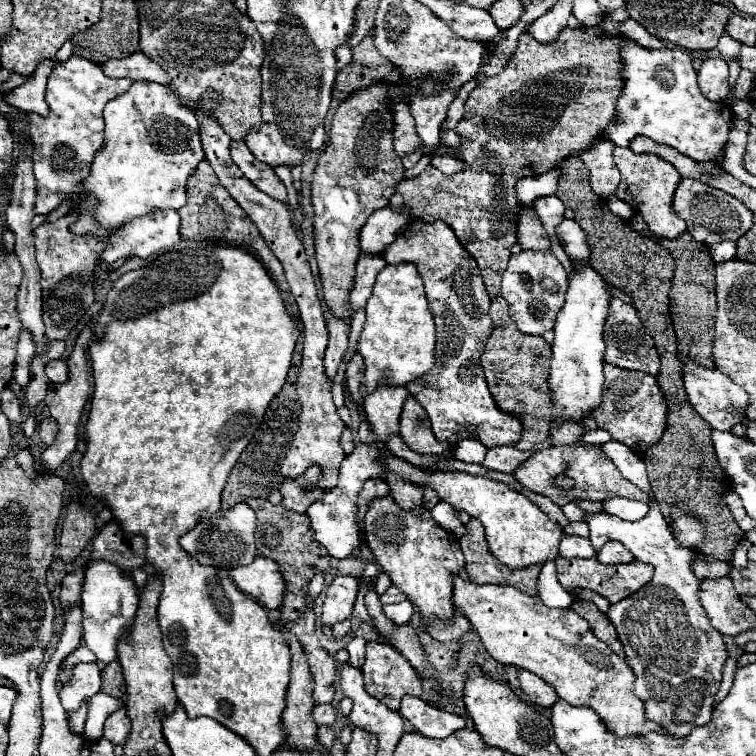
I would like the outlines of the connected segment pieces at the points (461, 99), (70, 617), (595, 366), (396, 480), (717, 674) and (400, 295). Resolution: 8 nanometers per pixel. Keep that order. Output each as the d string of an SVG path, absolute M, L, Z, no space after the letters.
M473 78L469 84L465 84L465 88L461 88L457 100L453 100L453 104L449 106L447 118L445 118L445 122L443 122L443 128L445 128L445 130L447 130L447 128L455 128L455 124L461 120L461 116L463 116L463 104L465 104L469 92L471 92L475 86L477 86L477 78Z
M73 606L67 612L67 624L63 628L63 636L59 640L59 646L55 654L51 656L51 666L57 666L69 652L77 650L83 640L83 628L81 628L81 608Z
M563 220L557 228L557 238L569 258L579 264L569 276L569 290L565 294L565 306L559 310L555 320L555 342L551 346L551 372L549 388L553 394L553 422L561 420L581 420L593 408L601 404L603 396L603 324L607 318L609 296L619 294L617 288L607 284L589 266L589 246L585 244L585 232L575 220Z
M387 474L385 482L389 484L389 492L393 496L393 500L405 508L405 510L413 510L413 508L421 508L423 502L423 492L419 486L411 484L409 480L403 480L401 476L395 474Z
M657 500L649 502L649 512L645 518L637 522L627 522L617 516L611 516L607 512L587 512L585 522L589 526L589 540L599 550L607 540L621 542L637 560L649 562L655 568L653 580L645 584L641 590L633 592L631 596L623 598L621 602L615 602L609 606L607 618L617 628L619 640L625 650L625 660L635 672L635 696L643 700L645 704L645 718L659 724L661 730L675 738L685 738L693 728L703 726L711 720L715 694L721 686L721 670L727 660L727 648L723 642L721 632L713 630L709 620L705 618L703 606L699 604L697 590L699 580L693 576L689 568L689 560L693 556L691 550L679 548L673 534L669 532L669 526L657 506Z
M387 264L377 276L365 312L367 320L357 350L365 360L363 388L367 394L371 394L379 384L405 386L433 368L435 324L415 264Z

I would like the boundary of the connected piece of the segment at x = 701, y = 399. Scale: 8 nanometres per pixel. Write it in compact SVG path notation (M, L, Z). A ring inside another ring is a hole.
M685 362L685 390L689 396L691 406L699 412L699 416L711 424L715 430L729 430L737 422L745 420L745 408L749 404L749 394L743 392L741 386L737 386L733 380L729 380L719 370L707 370L703 366L697 366L693 362Z

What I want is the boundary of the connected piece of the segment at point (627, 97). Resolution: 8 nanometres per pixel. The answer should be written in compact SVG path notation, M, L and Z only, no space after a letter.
M629 40L629 44L625 42L621 56L625 64L625 88L617 100L615 112L621 122L609 122L605 128L605 136L613 144L627 146L637 134L643 134L697 162L713 160L717 152L725 150L733 112L729 104L711 102L701 96L697 72L693 70L691 56L685 50L651 50Z

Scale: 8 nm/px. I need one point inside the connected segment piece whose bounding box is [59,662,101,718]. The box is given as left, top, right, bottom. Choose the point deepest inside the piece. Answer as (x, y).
(84, 683)

